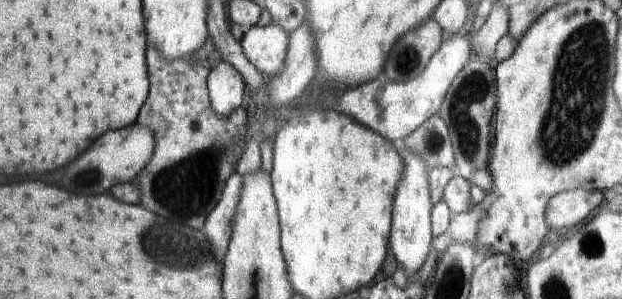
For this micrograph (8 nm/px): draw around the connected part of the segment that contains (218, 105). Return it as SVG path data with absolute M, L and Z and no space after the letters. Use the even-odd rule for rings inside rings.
M221 62L209 70L207 87L212 111L218 117L228 117L244 101L246 85L240 73L228 62Z

